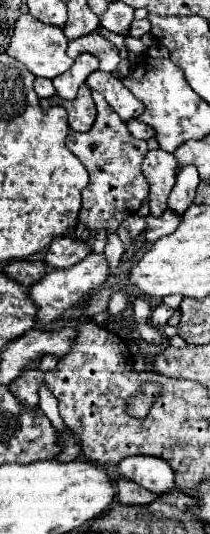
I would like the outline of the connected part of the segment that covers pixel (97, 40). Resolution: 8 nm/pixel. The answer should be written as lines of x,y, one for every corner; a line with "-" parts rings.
89,33
87,37
81,37
81,39
75,39
75,41
69,41
69,49
67,49
67,55
69,57
77,57
81,53
91,53
99,59
99,69
101,71
115,71
115,67
119,65
119,51
115,49
113,43
109,43
105,37
101,37
99,33

